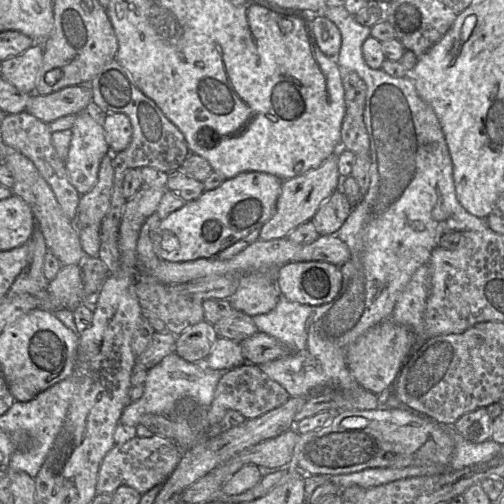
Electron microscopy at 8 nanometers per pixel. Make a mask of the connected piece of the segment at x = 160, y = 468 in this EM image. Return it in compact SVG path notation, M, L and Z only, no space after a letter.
M154 434L134 437L123 444L115 444L101 462L96 484L97 494L112 494L120 486L129 486L144 494L165 483L181 460L182 450L173 439Z

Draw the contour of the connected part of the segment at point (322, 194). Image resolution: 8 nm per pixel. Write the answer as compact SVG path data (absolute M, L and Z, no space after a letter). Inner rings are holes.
M338 151L330 155L318 168L312 169L303 175L284 180L281 194L277 200L275 212L273 216L261 227L259 239L262 241L269 241L285 238L298 226L311 221L321 205L332 195L334 191L340 189L341 182L342 179L338 171Z

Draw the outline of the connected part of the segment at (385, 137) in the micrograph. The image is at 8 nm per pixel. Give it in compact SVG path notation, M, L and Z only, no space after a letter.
M330 2L321 13L332 21L341 33L341 48L336 57L336 62L343 71L353 71L359 75L359 77L366 84L366 101L364 108L364 123L367 129L367 133L370 140L370 155L371 155L371 166L370 166L370 185L367 193L363 196L360 203L358 203L351 211L348 218L345 220L340 229L336 232L336 236L342 240L348 247L350 258L347 262L340 266L342 273L342 286L338 294L328 303L312 306L303 305L295 302L288 301L280 295L280 299L276 307L266 314L259 314L252 317L254 324L256 325L258 332L266 333L277 340L281 341L287 346L290 353L283 358L269 361L260 364L260 369L267 374L271 379L278 382L291 397L297 396L310 396L322 389L334 389L340 391L344 396L344 407L342 410L374 410L378 407L377 395L364 389L359 385L353 376L351 375L347 364L346 364L346 351L348 347L353 344L362 334L364 334L369 328L376 325L377 323L391 318L392 312L396 301L410 281L414 272L421 266L429 262L433 249L439 246L439 240L441 236L450 231L483 231L488 227L486 218L480 218L467 212L459 203L453 180L453 164L449 154L449 150L445 141L445 137L439 123L439 120L433 110L433 108L426 103L418 95L412 75L409 77L396 78L388 75L381 69L371 69L365 62L362 45L364 41L371 36L371 28L359 24L354 16L350 14L341 2Z

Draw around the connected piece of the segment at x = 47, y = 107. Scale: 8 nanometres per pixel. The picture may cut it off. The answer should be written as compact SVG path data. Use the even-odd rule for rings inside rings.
M75 85L48 95L31 94L25 111L49 124L58 118L76 115L90 104L93 104L91 87Z

